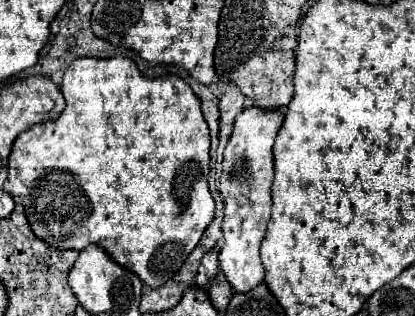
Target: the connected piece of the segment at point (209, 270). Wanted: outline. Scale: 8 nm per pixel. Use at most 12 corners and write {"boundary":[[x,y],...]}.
{"boundary":[[220,246],[208,250],[198,266],[196,286],[208,288],[218,274]]}

